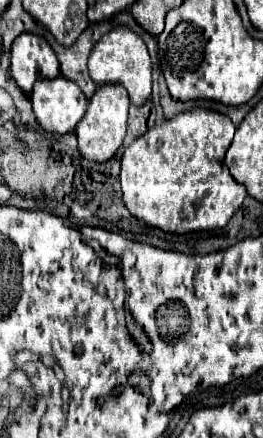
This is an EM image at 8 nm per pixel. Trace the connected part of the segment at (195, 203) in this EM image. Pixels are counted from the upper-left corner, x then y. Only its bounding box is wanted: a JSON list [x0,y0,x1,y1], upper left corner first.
[120,108,246,234]

